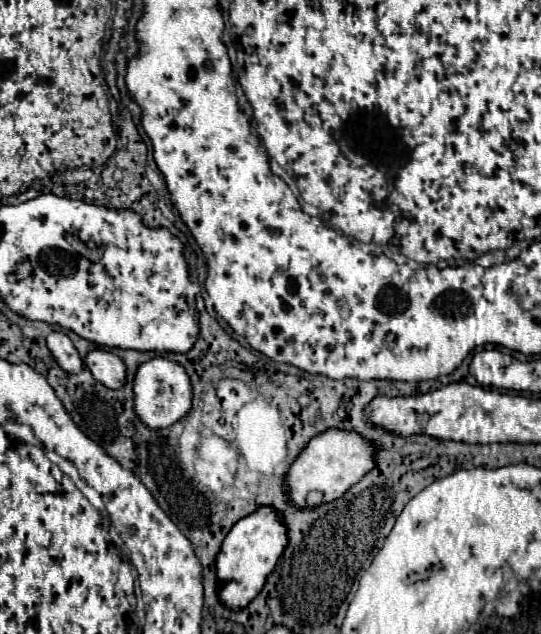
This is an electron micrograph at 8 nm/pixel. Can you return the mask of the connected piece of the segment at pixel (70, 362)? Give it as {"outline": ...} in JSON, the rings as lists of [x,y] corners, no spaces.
{"outline":[[[53,331],[47,337],[47,347],[51,349],[51,355],[55,357],[55,361],[59,361],[59,367],[65,373],[79,373],[81,371],[81,357],[65,333]]]}

